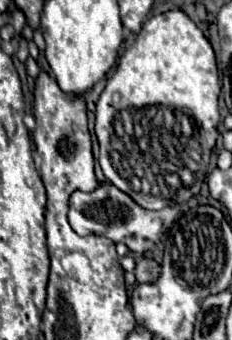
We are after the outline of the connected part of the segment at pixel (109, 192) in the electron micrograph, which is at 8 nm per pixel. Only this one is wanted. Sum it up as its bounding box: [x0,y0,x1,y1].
[69,183,175,253]

